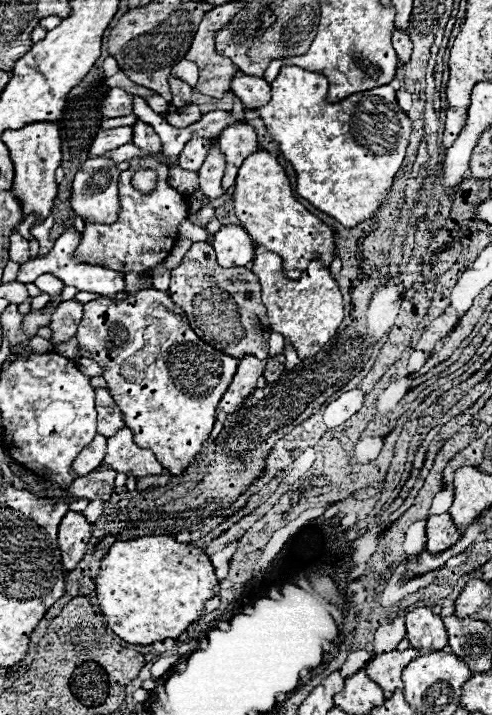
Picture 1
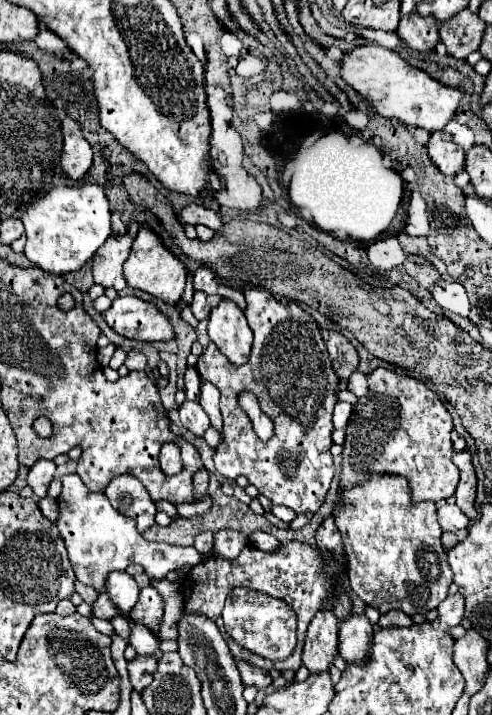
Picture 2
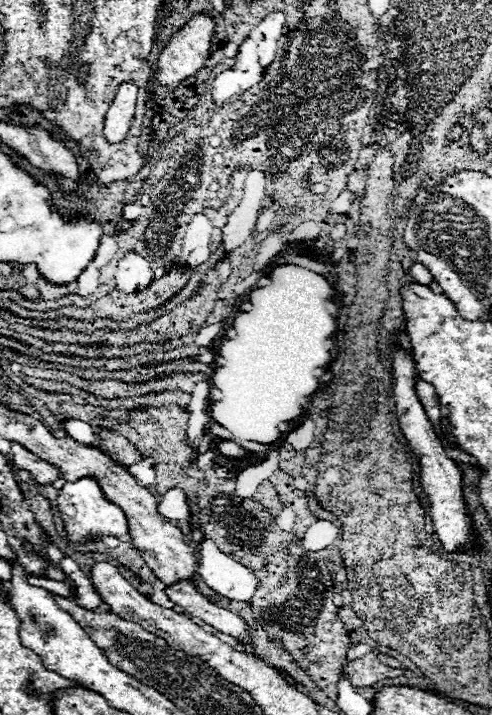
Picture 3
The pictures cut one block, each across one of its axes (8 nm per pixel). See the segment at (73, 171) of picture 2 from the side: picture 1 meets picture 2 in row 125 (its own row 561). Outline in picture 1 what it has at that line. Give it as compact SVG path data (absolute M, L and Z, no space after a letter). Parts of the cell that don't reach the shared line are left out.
M68 510L58 528L58 546L62 552L62 564L72 570L86 552L86 542L90 538L92 524L80 514Z

